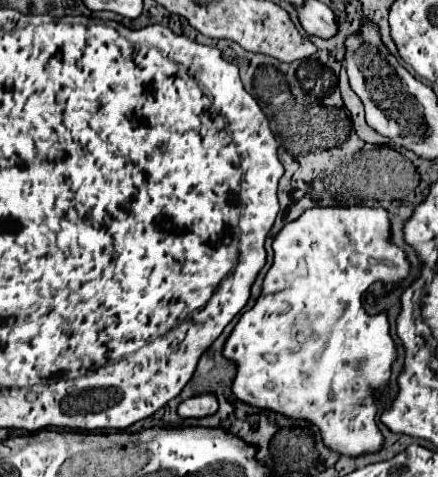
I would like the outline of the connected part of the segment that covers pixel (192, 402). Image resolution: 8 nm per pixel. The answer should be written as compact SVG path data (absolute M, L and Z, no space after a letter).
M201 393L193 395L187 401L179 405L179 415L181 417L207 417L217 411L217 397L213 393Z

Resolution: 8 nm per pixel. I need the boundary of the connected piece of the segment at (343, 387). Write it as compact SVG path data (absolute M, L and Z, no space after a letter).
M313 207L313 209L307 209L303 211L303 215L293 221L293 223L287 223L279 235L275 237L273 241L273 251L275 251L275 259L273 259L273 267L269 269L267 277L265 277L265 283L263 283L263 291L261 291L261 297L257 299L257 303L253 305L251 311L243 313L237 327L233 329L231 337L227 339L225 343L225 349L223 349L223 355L231 361L237 363L237 377L233 381L233 393L249 403L249 405L255 405L255 407L261 407L261 409L271 409L271 411L277 411L277 413L283 413L291 419L307 419L311 421L313 425L317 425L321 429L321 435L323 435L323 441L339 451L341 455L351 455L351 457L357 457L357 455L363 455L363 453L373 453L373 451L379 451L381 445L383 445L383 435L379 433L377 429L377 423L375 423L375 415L377 415L377 405L379 405L379 393L383 393L383 387L387 385L389 381L389 375L391 375L391 363L395 361L397 357L397 351L395 351L395 343L389 335L389 323L387 323L387 315L385 313L379 313L379 315L369 315L367 309L363 307L361 299L365 297L365 293L369 291L369 287L373 283L383 283L387 285L389 289L407 277L409 273L409 263L407 263L407 257L405 253L395 247L391 241L389 241L389 213L381 207L377 209L371 209L371 207Z

